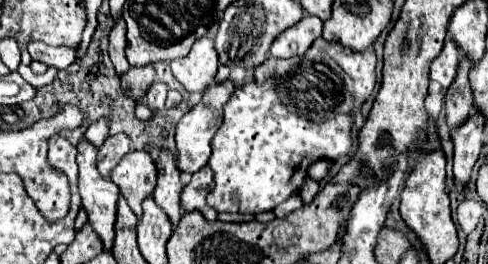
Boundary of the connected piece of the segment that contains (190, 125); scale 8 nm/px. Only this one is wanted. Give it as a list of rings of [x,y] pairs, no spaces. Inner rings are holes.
[[[230,79],[222,81],[222,83],[212,83],[206,93],[202,95],[202,99],[178,121],[176,127],[176,147],[178,147],[178,159],[176,165],[180,171],[186,173],[196,173],[200,171],[208,159],[210,159],[210,139],[216,135],[218,127],[222,125],[222,107],[226,105],[226,99],[230,97],[230,91],[234,91],[234,83]]]

